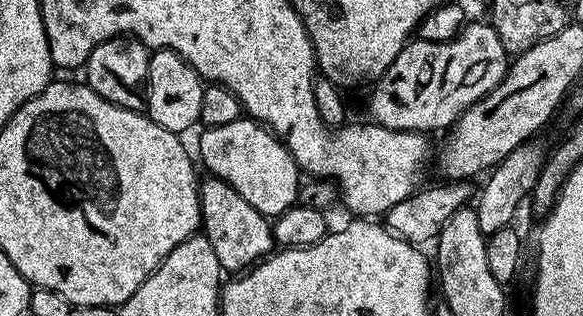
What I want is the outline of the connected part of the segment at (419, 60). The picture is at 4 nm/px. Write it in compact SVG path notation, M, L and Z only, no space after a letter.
M465 23L460 33L453 40L446 42L430 42L419 38L409 39L403 50L394 58L394 62L379 80L375 81L372 92L371 119L382 127L392 128L394 131L416 131L433 134L439 128L451 129L458 117L470 106L474 106L508 72L510 63L509 53L505 52L498 34L492 29L491 23Z

